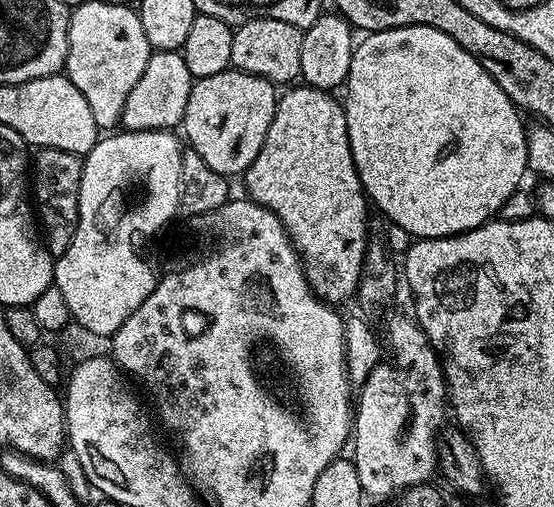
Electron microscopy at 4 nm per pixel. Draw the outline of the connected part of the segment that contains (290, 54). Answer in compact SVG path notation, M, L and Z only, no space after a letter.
M266 16L246 18L233 28L231 65L236 71L255 74L271 81L274 86L292 85L301 75L304 37L304 31L291 26L291 22L279 22Z

